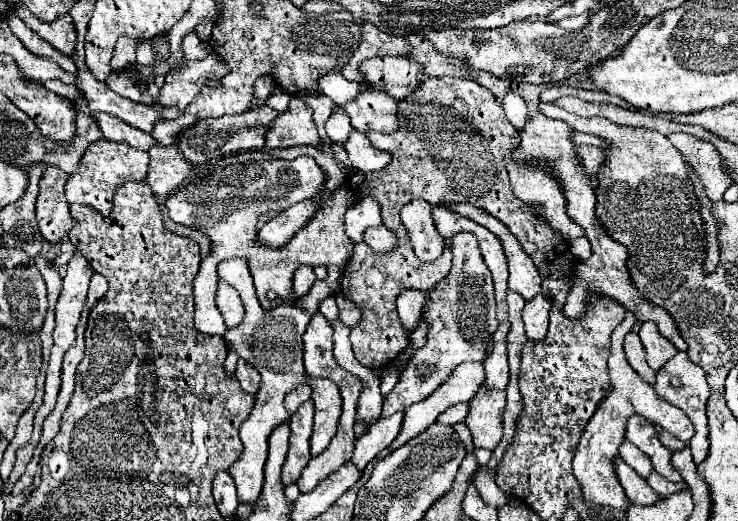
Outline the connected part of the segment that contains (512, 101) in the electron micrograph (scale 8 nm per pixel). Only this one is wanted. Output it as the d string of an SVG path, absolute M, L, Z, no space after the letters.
M510 91L504 99L502 99L502 107L508 115L508 119L516 125L516 129L520 131L524 127L524 123L528 121L528 109L526 109L526 103L524 99L516 93L516 91Z

